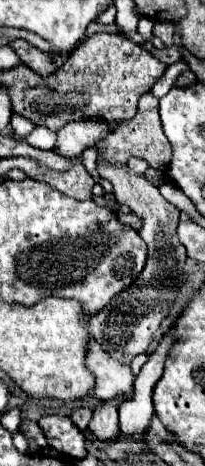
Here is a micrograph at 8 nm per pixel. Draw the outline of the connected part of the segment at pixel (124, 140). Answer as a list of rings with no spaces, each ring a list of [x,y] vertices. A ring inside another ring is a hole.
[[[151,92],[143,94],[139,98],[137,114],[131,120],[119,122],[119,128],[113,130],[113,134],[109,134],[109,138],[101,138],[101,142],[97,142],[95,148],[105,150],[105,158],[109,158],[109,162],[125,164],[131,156],[137,156],[137,158],[143,158],[151,168],[165,170],[169,164],[169,158],[171,158],[171,144],[165,138],[165,132],[161,130],[159,98],[155,98]]]

